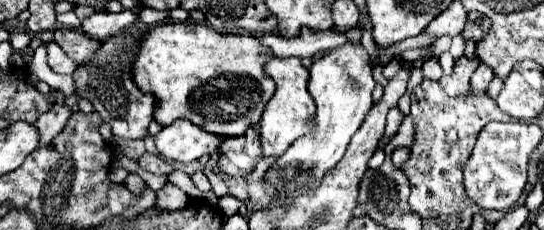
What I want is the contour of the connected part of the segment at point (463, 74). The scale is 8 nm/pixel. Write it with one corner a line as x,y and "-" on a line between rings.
462,58
456,66
454,66
454,72
452,76
442,76
438,80
438,84
442,86
442,90
446,90
448,96
460,96
460,94
466,94
468,88
470,88
470,76
474,74
478,64
470,64
466,58

